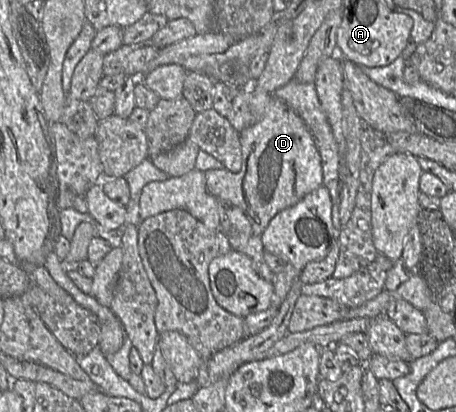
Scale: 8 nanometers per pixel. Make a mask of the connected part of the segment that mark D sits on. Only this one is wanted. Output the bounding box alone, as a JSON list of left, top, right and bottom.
[204,81,323,236]

